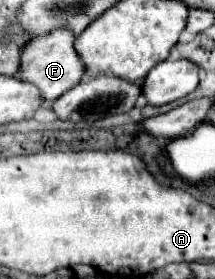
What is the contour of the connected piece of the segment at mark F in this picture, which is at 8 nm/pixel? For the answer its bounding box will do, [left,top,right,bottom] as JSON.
[16,29,84,105]

